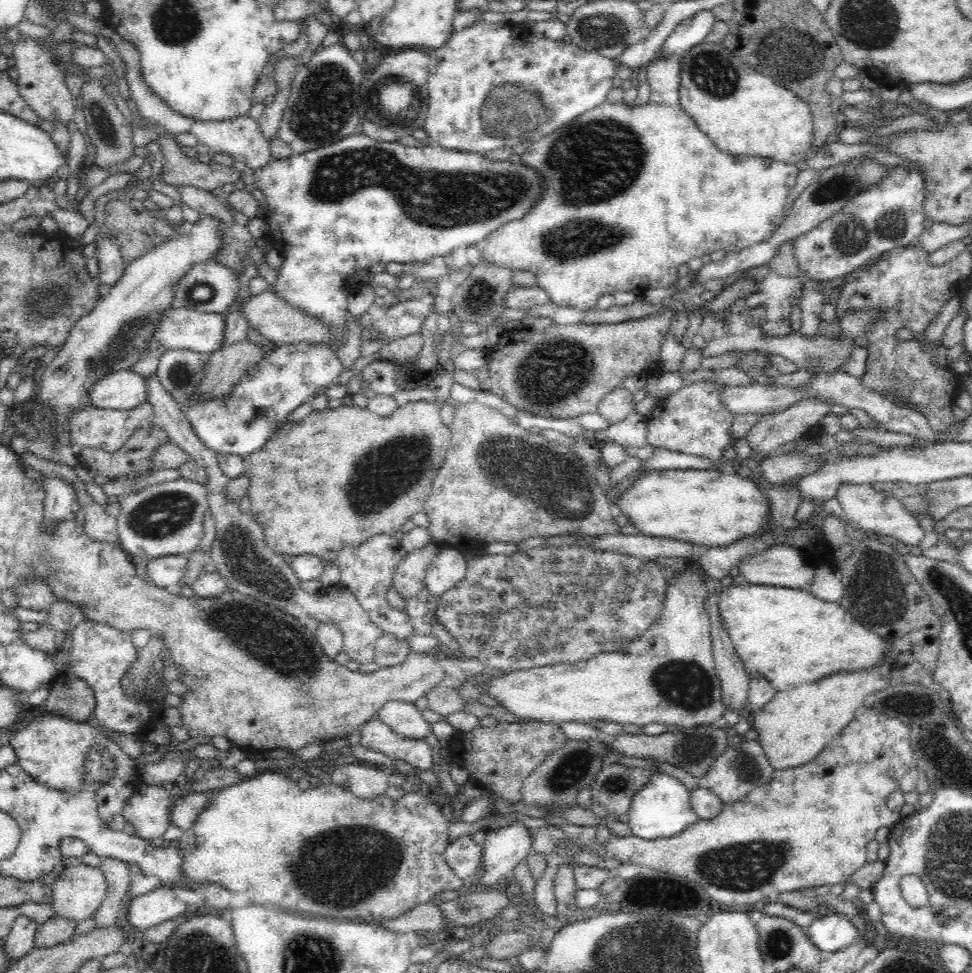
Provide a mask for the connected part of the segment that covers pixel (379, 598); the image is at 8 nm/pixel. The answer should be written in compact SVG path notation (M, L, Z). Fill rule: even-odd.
M384 533L374 535L357 547L344 547L338 550L336 565L340 571L339 584L354 594L370 620L384 633L408 639L416 634L417 626L409 621L409 617L402 610L388 605L386 600L386 590L393 584L394 573L399 562L405 557L400 546L401 541L395 536Z

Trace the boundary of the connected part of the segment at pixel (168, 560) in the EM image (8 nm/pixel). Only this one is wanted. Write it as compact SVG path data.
M168 555L151 559L147 564L147 578L160 588L174 589L184 576L186 555Z

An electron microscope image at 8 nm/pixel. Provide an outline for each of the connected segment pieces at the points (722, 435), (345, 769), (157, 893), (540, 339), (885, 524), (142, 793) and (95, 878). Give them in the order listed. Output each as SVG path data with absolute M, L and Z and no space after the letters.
M702 381L683 385L675 394L661 399L644 418L649 444L656 448L708 458L713 461L712 469L720 471L717 462L720 462L724 447L730 444L728 428L732 424L732 413L718 399L722 388L724 385L720 383Z
M360 762L339 766L330 775L332 783L348 790L361 800L374 800L385 795L389 787L389 774L370 768L369 764L362 766Z
M161 885L147 894L132 899L126 917L134 930L146 932L151 926L175 917L187 916L189 913L191 909L176 899L172 888Z
M662 306L658 315L649 315L645 318L626 320L625 322L613 324L590 324L590 326L588 324L570 324L570 326L561 326L554 323L553 326L550 326L550 328L544 331L534 331L528 328L526 324L513 326L506 329L500 335L495 345L492 345L485 351L487 365L476 371L479 383L483 391L488 390L488 392L493 392L502 400L513 405L517 410L526 411L536 416L572 420L574 417L580 416L580 414L597 412L597 406L602 402L603 397L611 390L620 387L626 378L638 376L646 379L656 373L657 368L660 368L659 356L662 342L666 339L665 336L669 334L671 322L674 320L676 314L678 314L676 313L676 309L670 310Z
M840 484L838 490L834 492L834 497L843 508L844 518L854 527L858 527L865 532L882 537L892 537L895 542L902 542L913 550L924 538L925 530L920 527L919 522L904 509L900 500L876 491L867 484Z
M142 782L122 813L126 822L134 826L135 834L150 842L162 838L171 826L168 814L173 804L174 798L160 785Z
M76 861L66 867L60 876L55 878L52 886L50 905L54 917L64 917L76 924L94 916L101 902L106 898L107 882L101 867L88 866Z

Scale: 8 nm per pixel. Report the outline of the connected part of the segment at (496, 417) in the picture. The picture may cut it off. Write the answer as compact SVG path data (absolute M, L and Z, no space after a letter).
M470 402L463 405L455 405L453 421L449 424L451 430L451 445L446 454L446 460L437 470L438 474L432 483L432 492L426 498L423 504L423 512L428 517L428 533L432 542L444 542L452 548L462 551L482 550L490 542L507 542L508 544L518 543L530 536L556 536L564 535L567 532L578 532L578 534L587 534L588 536L616 535L618 534L618 525L614 523L610 513L610 502L604 495L604 490L596 481L595 471L582 463L582 460L571 448L560 444L558 441L551 441L542 433L532 433L521 427L518 422L500 412L500 410L488 407L486 405Z

